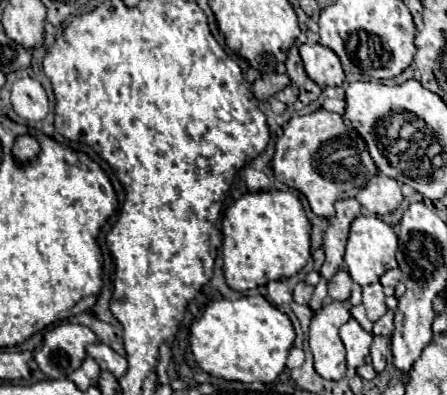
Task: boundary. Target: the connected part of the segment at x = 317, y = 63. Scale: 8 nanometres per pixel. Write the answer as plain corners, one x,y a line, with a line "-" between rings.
320,43
300,45
300,57
304,61
304,69
312,81
316,81
322,89
328,85
342,85
344,71
336,53

